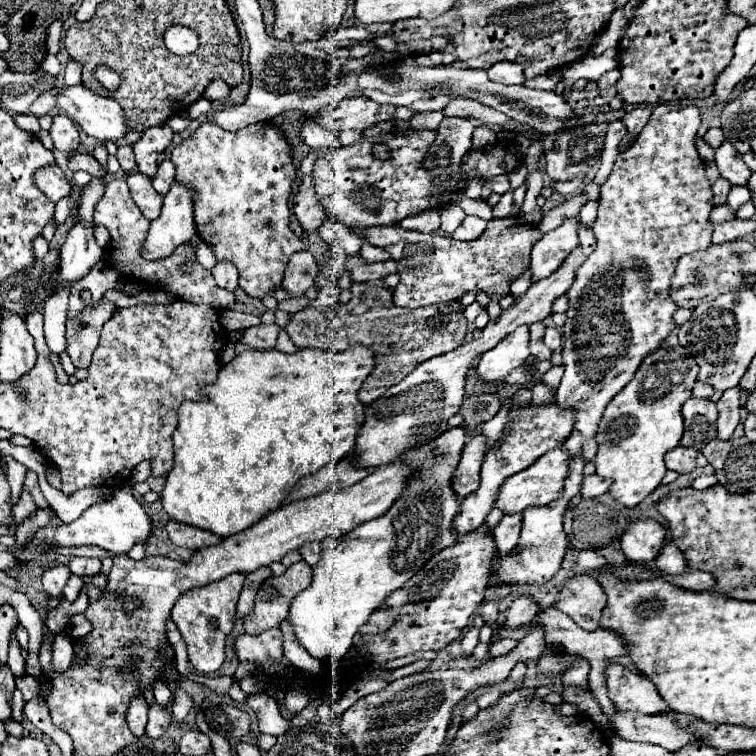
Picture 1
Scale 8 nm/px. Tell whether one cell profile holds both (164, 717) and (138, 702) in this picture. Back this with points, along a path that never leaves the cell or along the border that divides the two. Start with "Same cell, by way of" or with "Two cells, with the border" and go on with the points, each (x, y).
Two cells, with the border (145, 735), (148, 708)

